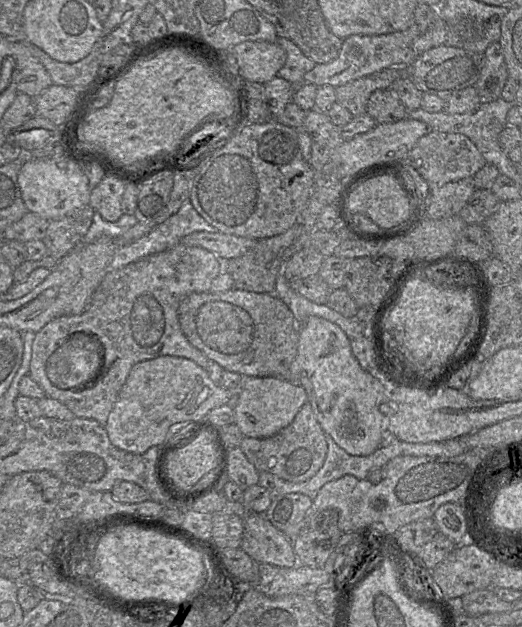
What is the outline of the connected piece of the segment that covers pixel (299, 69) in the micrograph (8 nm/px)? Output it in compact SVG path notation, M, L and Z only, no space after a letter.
M278 37L276 43L285 50L287 56L284 66L278 72L278 77L288 81L295 88L301 84L310 84L302 83L302 79L307 72L315 67L316 63L307 58L289 39Z

